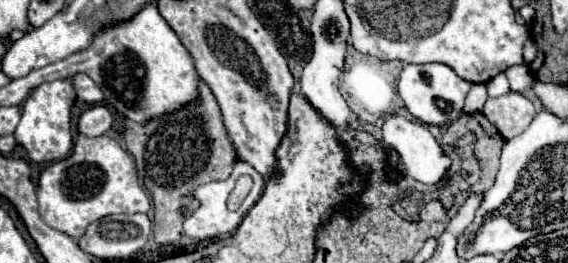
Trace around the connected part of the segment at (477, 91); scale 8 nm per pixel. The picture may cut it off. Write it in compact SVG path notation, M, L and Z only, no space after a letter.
M472 85L472 89L466 95L464 113L478 113L478 111L482 111L484 101L486 101L486 85Z

